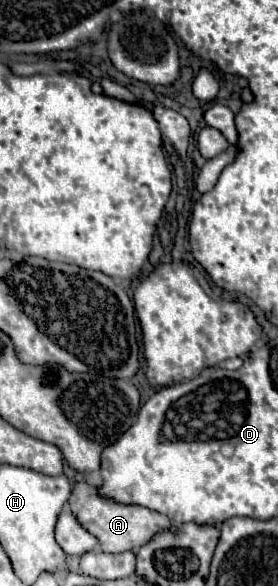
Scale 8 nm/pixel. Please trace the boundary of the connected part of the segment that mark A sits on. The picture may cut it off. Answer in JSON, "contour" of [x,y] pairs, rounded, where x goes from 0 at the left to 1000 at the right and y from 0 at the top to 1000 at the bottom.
{"contour":[[[284,821],[263,828],[255,848],[248,848],[248,869],[270,879],[270,886],[291,892],[291,899],[313,903],[356,923],[371,944],[471,940],[471,937],[529,927],[529,920],[543,920],[543,913],[572,910],[579,903],[629,903],[622,892],[594,879],[572,879],[572,875],[500,865],[500,862],[421,858],[414,852],[356,845],[356,831],[320,828],[306,821]]]}

